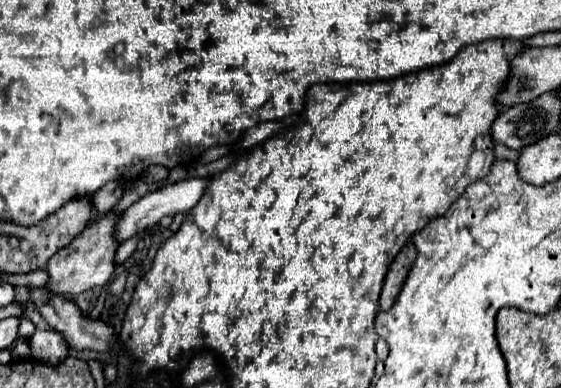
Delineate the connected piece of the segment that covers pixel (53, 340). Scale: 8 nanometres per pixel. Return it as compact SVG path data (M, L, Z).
M35 331L35 335L29 339L29 345L33 357L47 365L61 363L69 351L67 341L57 331Z

